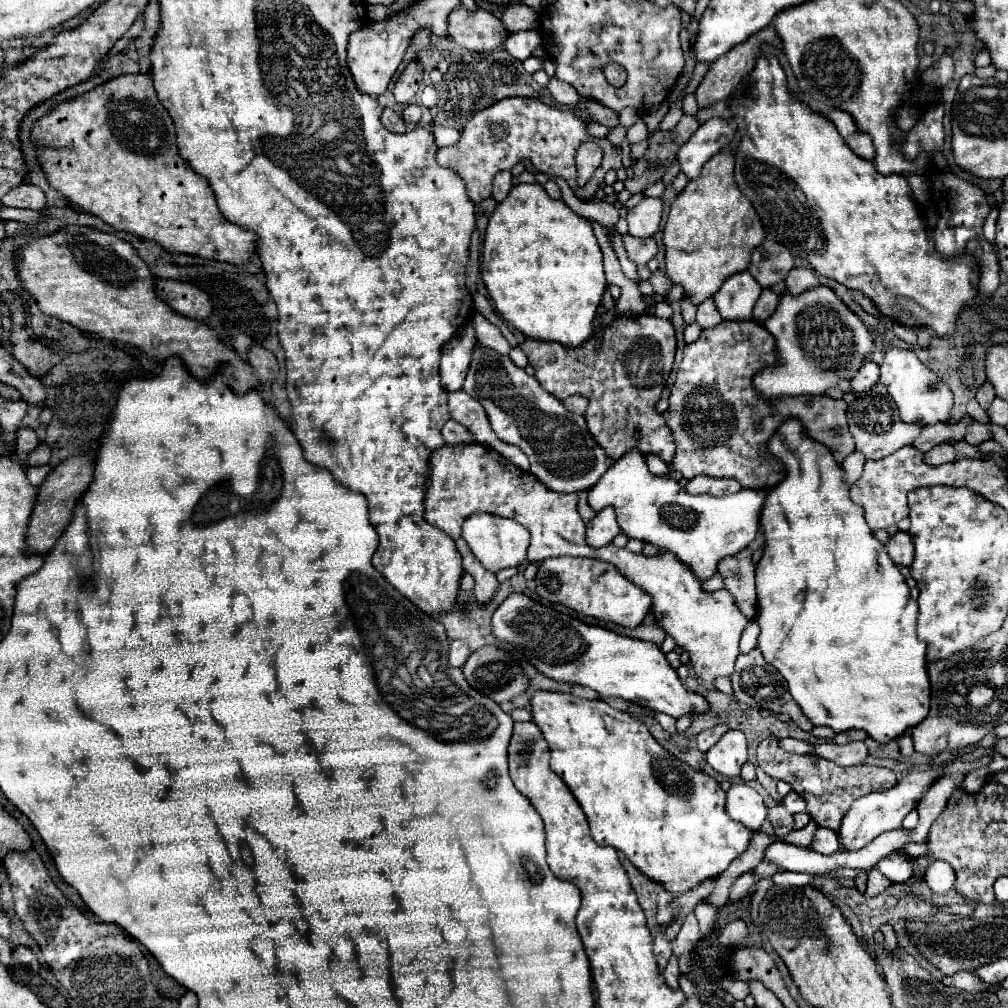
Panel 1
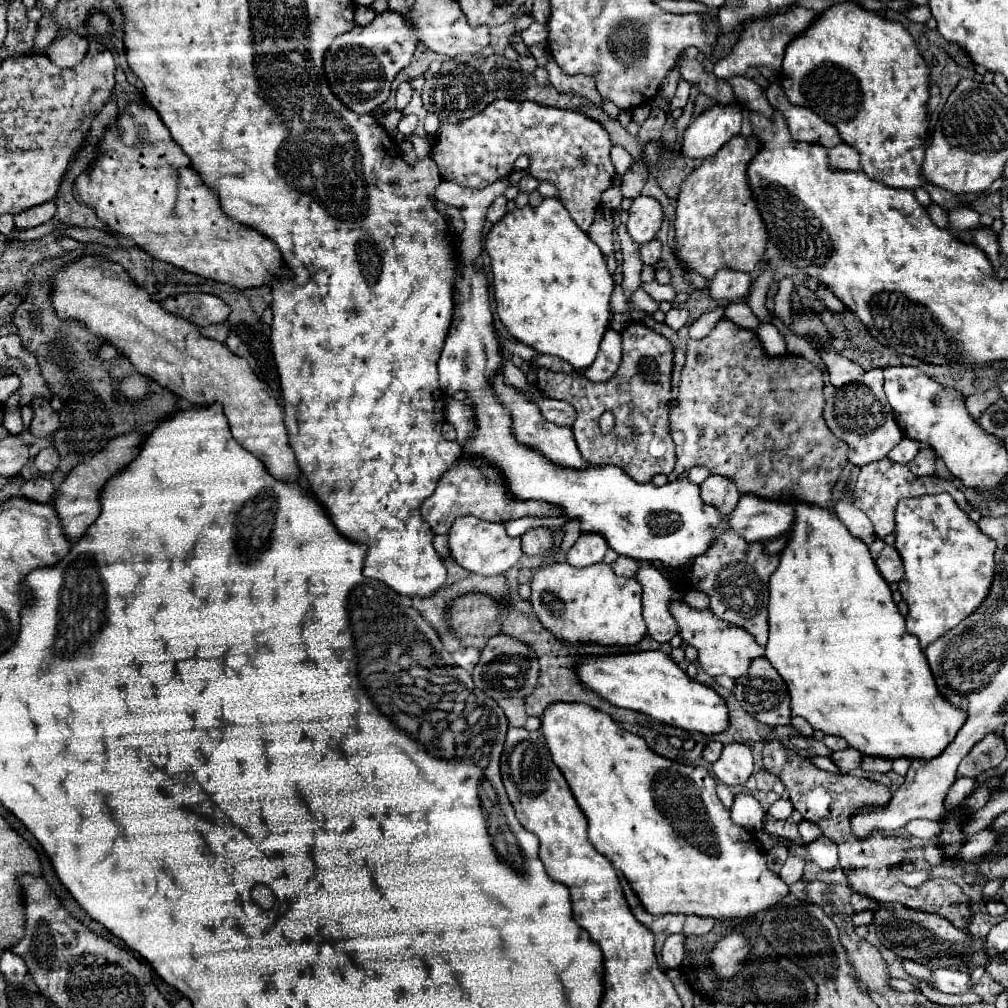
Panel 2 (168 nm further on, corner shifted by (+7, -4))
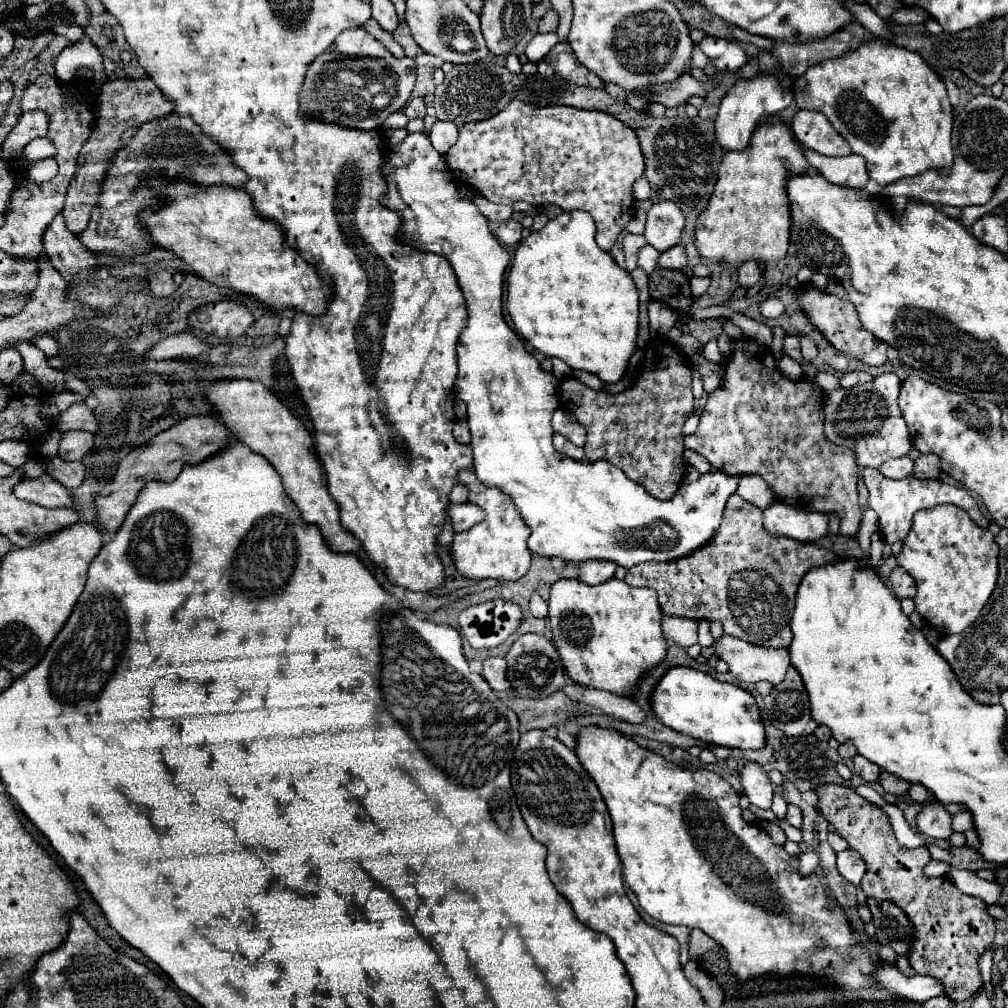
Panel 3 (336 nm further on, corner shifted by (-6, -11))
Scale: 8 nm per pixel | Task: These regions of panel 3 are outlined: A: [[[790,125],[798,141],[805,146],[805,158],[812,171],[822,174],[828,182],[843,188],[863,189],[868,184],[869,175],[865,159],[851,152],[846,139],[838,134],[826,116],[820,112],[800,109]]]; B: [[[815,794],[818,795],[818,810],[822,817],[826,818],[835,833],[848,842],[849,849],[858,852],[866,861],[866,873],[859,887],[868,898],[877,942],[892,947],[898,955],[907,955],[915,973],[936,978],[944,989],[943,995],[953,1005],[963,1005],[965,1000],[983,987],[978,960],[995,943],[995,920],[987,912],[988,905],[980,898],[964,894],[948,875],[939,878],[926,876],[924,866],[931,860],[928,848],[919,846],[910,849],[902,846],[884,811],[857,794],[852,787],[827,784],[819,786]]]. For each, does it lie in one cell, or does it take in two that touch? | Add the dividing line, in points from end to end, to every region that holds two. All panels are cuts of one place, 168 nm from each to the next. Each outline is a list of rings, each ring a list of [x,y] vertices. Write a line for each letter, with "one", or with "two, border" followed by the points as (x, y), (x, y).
A: two, border (805, 149), (809, 148), (826, 156), (844, 156), (853, 153)
B: two, border (868, 899), (874, 897), (891, 901), (907, 917), (912, 925), (907, 954)

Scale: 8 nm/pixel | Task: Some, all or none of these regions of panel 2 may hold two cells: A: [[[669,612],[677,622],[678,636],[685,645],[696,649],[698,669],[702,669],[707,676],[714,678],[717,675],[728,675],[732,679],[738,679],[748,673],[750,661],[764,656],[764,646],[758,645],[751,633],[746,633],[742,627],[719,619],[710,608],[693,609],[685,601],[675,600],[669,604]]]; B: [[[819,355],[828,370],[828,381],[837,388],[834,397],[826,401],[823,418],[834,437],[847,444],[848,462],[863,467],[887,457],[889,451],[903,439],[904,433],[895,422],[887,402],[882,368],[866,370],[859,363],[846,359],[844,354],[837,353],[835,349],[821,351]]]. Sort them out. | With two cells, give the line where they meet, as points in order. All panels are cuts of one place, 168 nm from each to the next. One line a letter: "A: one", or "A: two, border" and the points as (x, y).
A: one
B: two, border (866, 370), (856, 380), (848, 382), (837, 389)

